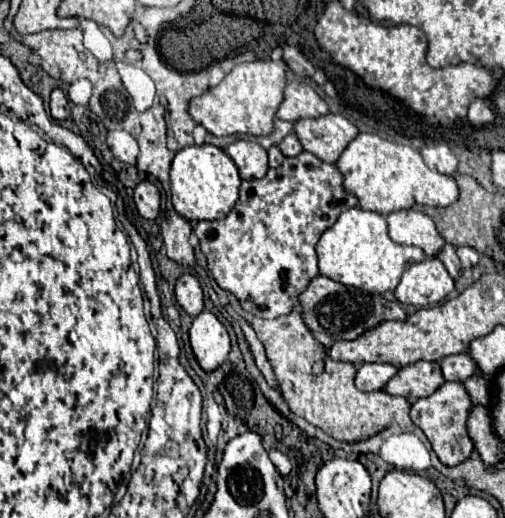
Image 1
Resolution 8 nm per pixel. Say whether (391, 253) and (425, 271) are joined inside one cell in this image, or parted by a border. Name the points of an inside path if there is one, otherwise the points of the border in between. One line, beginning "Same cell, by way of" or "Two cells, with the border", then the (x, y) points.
Two cells, with the border (393, 292), (398, 287), (402, 274), (408, 268), (410, 268), (410, 266), (423, 262), (427, 257)

